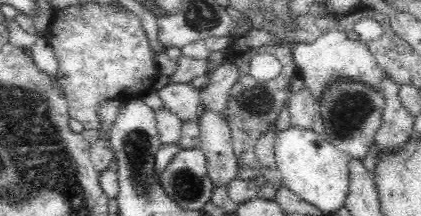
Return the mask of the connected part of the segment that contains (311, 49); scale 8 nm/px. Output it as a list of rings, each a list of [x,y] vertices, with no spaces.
[[[330,31],[312,43],[296,45],[294,47],[294,61],[301,71],[303,89],[307,89],[309,96],[318,108],[324,95],[336,83],[357,83],[357,85],[366,87],[376,94],[382,94],[382,83],[384,83],[385,77],[383,71],[379,69],[372,54],[366,51],[366,47],[361,43],[350,41],[343,33]]]

